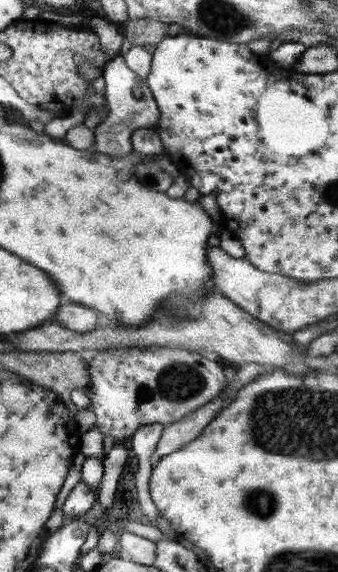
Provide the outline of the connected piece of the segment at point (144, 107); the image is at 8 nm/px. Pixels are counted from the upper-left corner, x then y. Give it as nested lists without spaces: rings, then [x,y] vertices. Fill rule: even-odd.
[[[122,54],[117,55],[105,64],[103,71],[105,80],[105,100],[108,108],[107,117],[94,128],[95,142],[93,150],[101,155],[123,158],[132,155],[132,132],[138,128],[154,128],[158,126],[160,110],[149,90],[145,78],[135,74],[125,62]],[[135,89],[142,90],[142,97],[137,99],[132,93]]]

